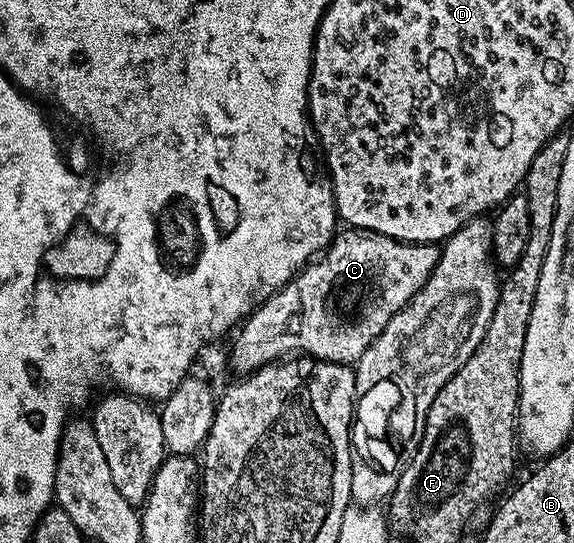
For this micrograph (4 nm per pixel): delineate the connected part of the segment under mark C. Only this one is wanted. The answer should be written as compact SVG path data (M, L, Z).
M341 229L319 257L244 319L235 331L232 348L227 351L227 365L236 376L243 376L253 374L269 362L281 361L285 356L300 355L355 364L373 340L382 336L382 328L386 328L392 317L420 291L439 259L440 246L430 242L399 242L378 232Z

